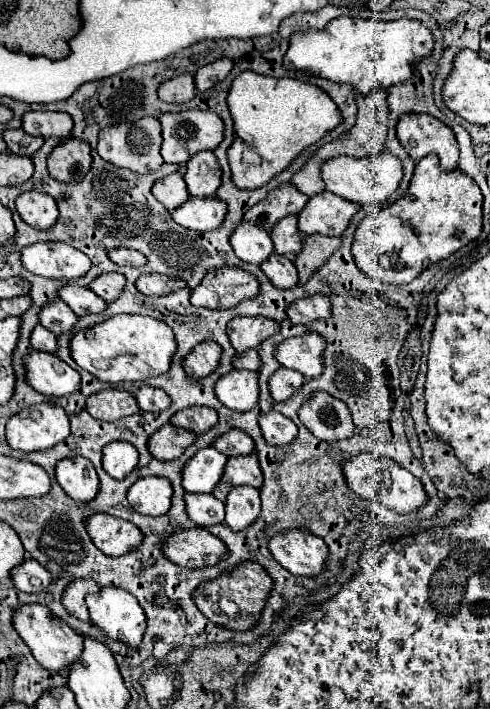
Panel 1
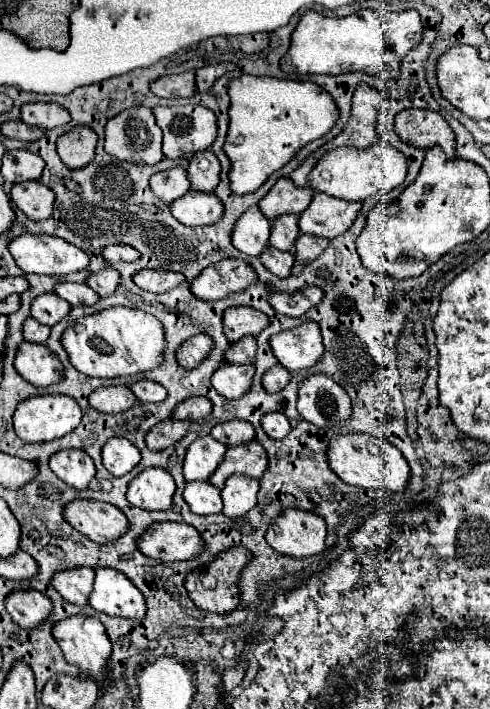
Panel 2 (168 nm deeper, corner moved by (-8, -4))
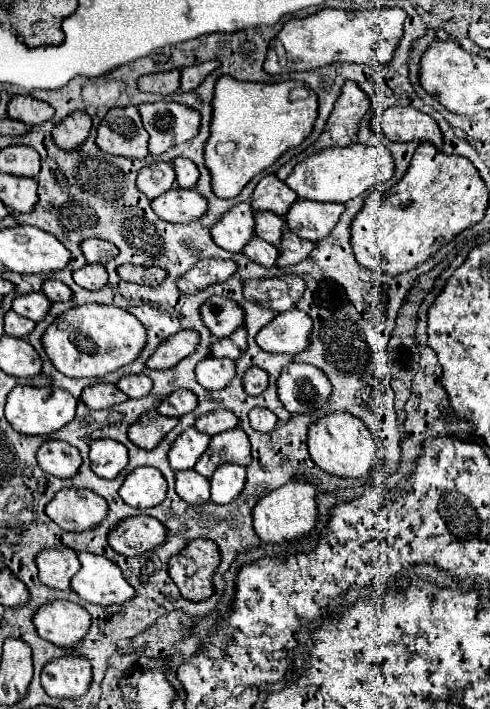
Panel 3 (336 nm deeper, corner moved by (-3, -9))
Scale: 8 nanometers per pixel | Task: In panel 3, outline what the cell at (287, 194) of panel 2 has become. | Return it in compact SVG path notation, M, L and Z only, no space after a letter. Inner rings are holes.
M265 175L257 183L251 199L253 199L251 205L255 211L271 211L283 217L287 215L289 207L295 203L297 195L281 179L277 179L277 175Z

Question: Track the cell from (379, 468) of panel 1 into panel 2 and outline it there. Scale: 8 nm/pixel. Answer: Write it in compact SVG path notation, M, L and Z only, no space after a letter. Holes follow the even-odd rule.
M346 434L336 436L328 448L328 462L332 470L346 482L364 490L378 490L386 488L388 492L404 492L406 484L410 482L410 466L404 460L402 452L394 448L384 438L372 438L366 434Z

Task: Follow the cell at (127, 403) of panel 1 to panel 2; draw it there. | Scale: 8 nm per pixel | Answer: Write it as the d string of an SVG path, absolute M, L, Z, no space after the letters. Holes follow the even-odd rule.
M126 386L98 388L90 394L90 406L104 414L120 414L136 404L136 396Z

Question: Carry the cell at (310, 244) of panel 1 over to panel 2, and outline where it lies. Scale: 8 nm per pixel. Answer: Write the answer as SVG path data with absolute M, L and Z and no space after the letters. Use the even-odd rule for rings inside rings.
M308 234L298 236L298 240L296 240L296 262L294 262L292 274L294 276L300 276L302 274L302 268L308 262L316 260L328 248L328 244L330 244L330 240L326 240L326 238L308 236Z

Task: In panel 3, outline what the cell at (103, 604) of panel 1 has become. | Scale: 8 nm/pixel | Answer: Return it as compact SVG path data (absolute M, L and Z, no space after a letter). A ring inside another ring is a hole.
M77 553L81 569L71 579L71 589L89 603L123 603L135 593L125 581L121 569L103 555Z

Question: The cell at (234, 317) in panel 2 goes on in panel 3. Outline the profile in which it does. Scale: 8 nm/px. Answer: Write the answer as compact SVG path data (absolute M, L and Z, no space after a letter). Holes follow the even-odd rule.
M211 297L207 299L201 309L201 319L205 327L215 335L215 337L227 337L231 335L237 327L243 325L243 309L227 299L227 297Z

